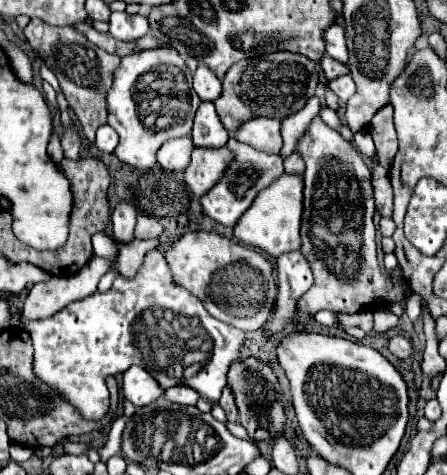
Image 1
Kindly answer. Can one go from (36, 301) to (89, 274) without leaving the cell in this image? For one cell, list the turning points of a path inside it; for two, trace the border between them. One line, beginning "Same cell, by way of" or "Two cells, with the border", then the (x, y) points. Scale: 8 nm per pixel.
Same cell, by way of (65, 294)

